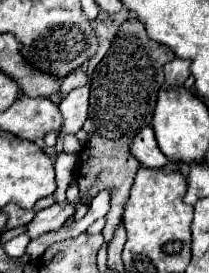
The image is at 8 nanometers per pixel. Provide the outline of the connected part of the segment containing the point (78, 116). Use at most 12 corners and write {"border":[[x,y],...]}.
{"border":[[90,86],[72,90],[60,102],[64,128],[55,154],[63,151],[65,134],[76,134],[88,114]]}

